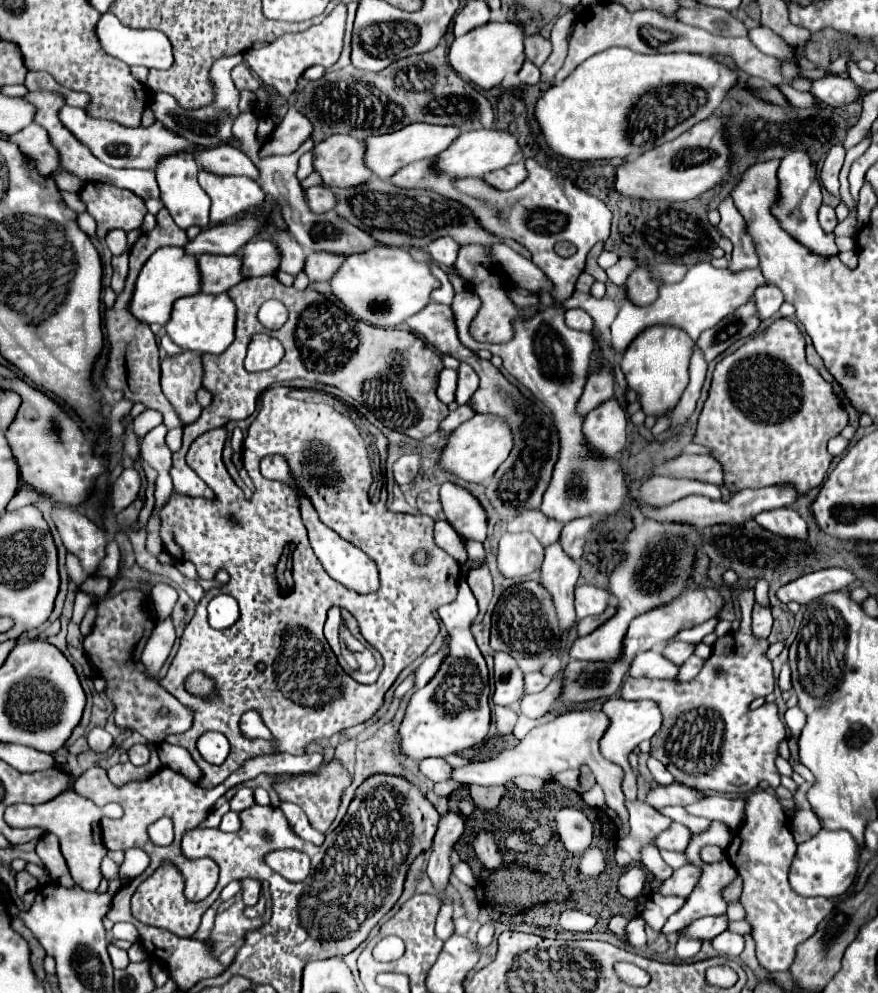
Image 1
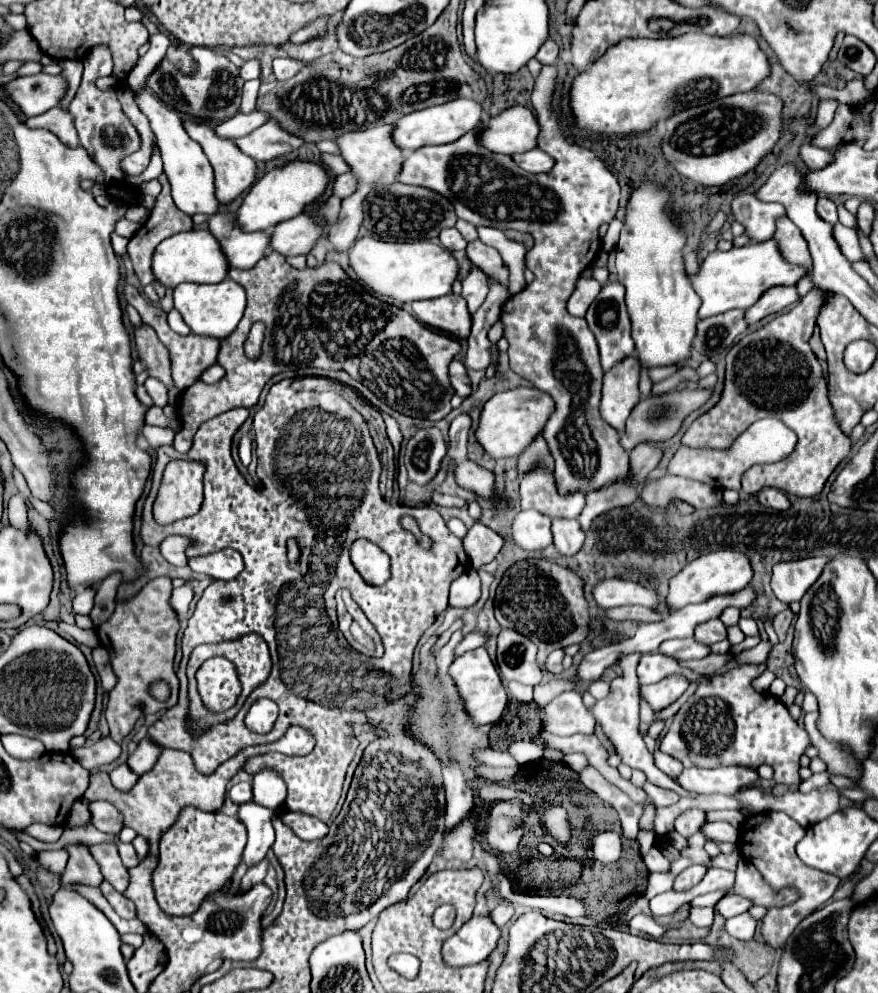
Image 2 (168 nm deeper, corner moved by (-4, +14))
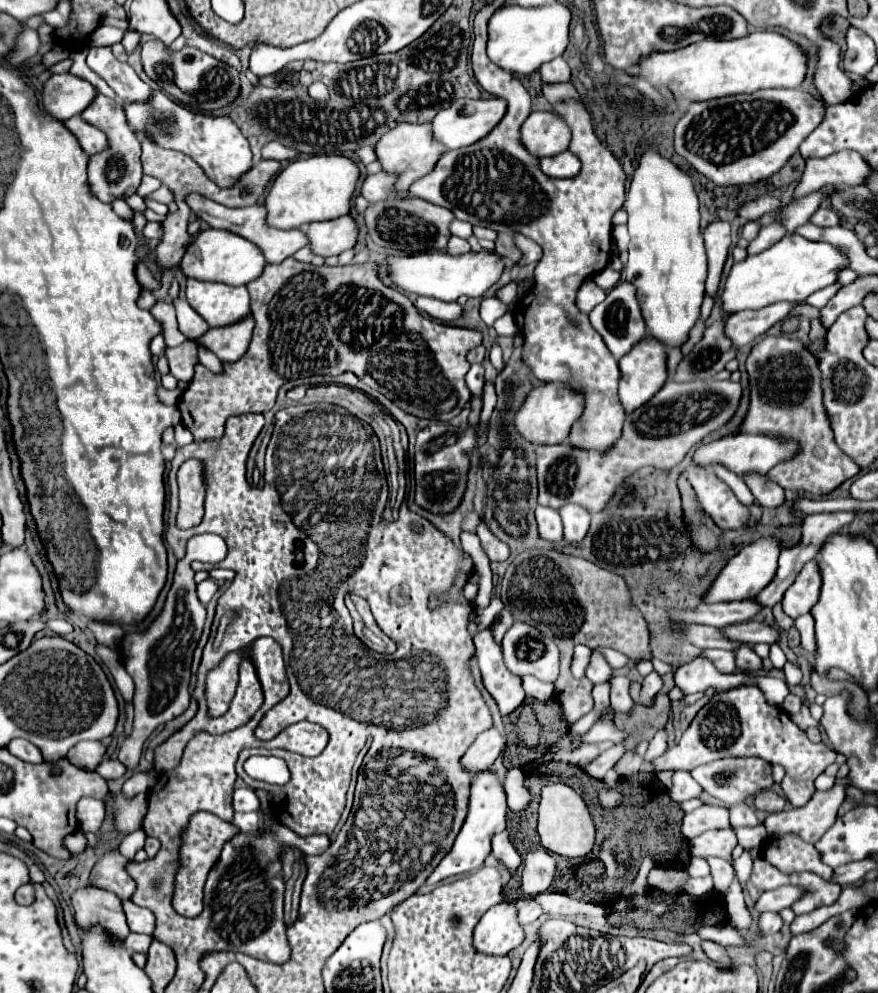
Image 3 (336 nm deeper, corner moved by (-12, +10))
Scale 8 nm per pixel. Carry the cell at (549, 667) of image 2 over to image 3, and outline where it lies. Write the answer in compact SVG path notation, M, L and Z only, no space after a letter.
M576 646L574 660L572 660L572 674L576 678L584 676L584 672L586 672L586 668L590 664L590 654L592 654L592 650L588 646Z

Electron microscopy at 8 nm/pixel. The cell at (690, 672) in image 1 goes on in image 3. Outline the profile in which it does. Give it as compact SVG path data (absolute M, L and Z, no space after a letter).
M746 646L736 650L736 664L738 664L740 670L746 670L746 672L762 670L762 658L754 650L750 650Z

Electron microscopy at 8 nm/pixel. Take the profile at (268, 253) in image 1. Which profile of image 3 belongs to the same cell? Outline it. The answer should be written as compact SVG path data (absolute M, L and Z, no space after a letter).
M350 214L328 222L312 222L304 232L308 232L312 252L320 256L338 256L358 242L358 224Z

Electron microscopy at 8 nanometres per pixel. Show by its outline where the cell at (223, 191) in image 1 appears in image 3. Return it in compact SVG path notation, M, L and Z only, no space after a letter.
M154 90L152 96L146 102L120 102L126 114L126 122L130 124L130 128L138 134L138 136L146 136L152 142L156 142L162 148L170 148L170 150L178 150L186 156L190 156L192 160L196 160L196 164L200 164L200 168L204 168L206 176L220 184L222 188L232 186L238 176L242 176L248 168L252 168L252 152L248 146L248 140L242 136L240 128L228 118L228 116L208 116L208 114L198 114L192 112L180 104L176 104L164 90Z

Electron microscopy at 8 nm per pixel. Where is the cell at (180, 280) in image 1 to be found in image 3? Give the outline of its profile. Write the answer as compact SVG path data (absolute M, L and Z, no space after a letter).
M204 230L196 236L196 240L188 246L180 268L186 276L198 278L198 280L216 280L216 282L224 282L230 286L242 286L248 284L252 280L256 280L258 276L262 276L264 266L266 266L266 258L262 254L262 250L252 244L250 240L228 232L228 230Z

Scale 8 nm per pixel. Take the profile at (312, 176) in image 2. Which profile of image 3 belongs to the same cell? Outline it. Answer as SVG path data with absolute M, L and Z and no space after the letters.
M318 154L290 162L272 184L266 196L268 224L280 230L304 228L318 220L334 220L352 210L352 196L360 178L360 168L352 158L338 154Z

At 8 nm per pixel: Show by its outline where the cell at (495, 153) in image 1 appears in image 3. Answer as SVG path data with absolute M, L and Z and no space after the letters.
M532 112L522 128L522 144L538 158L568 150L570 138L570 126L554 112Z

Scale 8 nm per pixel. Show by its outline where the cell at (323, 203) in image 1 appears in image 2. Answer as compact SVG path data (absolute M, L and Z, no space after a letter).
M340 174L332 182L332 194L338 198L346 198L356 190L356 178L352 174Z

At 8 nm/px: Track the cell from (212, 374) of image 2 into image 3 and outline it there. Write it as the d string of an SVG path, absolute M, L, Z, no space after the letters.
M204 346L198 348L198 360L200 360L200 364L204 364L206 368L210 368L212 372L220 372L220 370L222 370L222 362L218 360L218 356L216 356L212 350L204 348Z

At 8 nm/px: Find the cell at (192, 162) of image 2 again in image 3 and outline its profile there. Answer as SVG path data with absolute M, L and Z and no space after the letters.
M110 46L90 48L88 66L102 80L106 80L106 84L116 92L116 96L120 100L140 102L140 100L148 100L148 94L152 96L152 88L138 78L138 74L134 72L134 68L130 64L118 62L114 58Z

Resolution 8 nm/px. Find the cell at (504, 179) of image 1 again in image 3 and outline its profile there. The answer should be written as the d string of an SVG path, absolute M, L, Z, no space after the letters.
M566 150L566 152L560 152L556 156L542 158L540 166L542 166L542 172L548 174L548 176L572 178L572 176L576 176L580 172L582 162L580 162L580 158L576 154L572 154L570 150Z

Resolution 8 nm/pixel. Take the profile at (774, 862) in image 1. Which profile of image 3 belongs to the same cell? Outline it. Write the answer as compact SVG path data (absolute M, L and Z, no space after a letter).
M794 834L770 840L766 844L764 858L770 860L772 864L776 864L776 868L780 868L782 872L808 870L808 872L816 872L824 880L830 880L832 872L834 872L830 866L822 864L820 854L816 852L814 844L808 844Z

